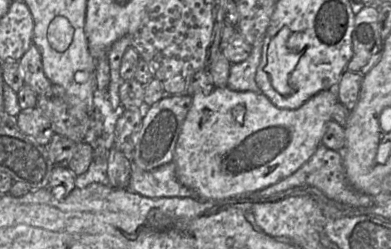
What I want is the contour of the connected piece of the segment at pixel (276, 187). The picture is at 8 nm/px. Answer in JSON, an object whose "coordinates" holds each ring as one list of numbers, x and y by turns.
{"coordinates":[[320,144,310,159,290,176,270,185,254,197,268,197,298,186,311,186,320,190,328,198,350,206,369,207,374,204,373,197,353,188,347,180,340,151,332,150]]}

